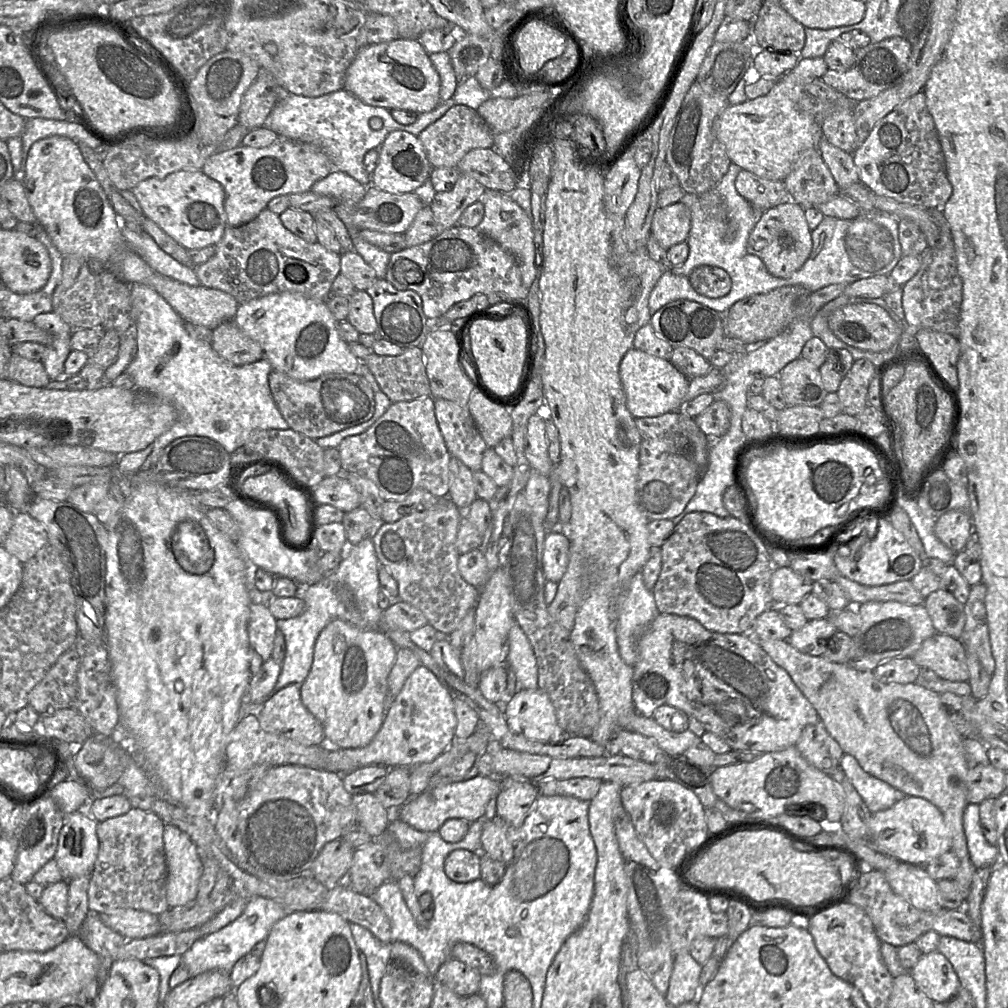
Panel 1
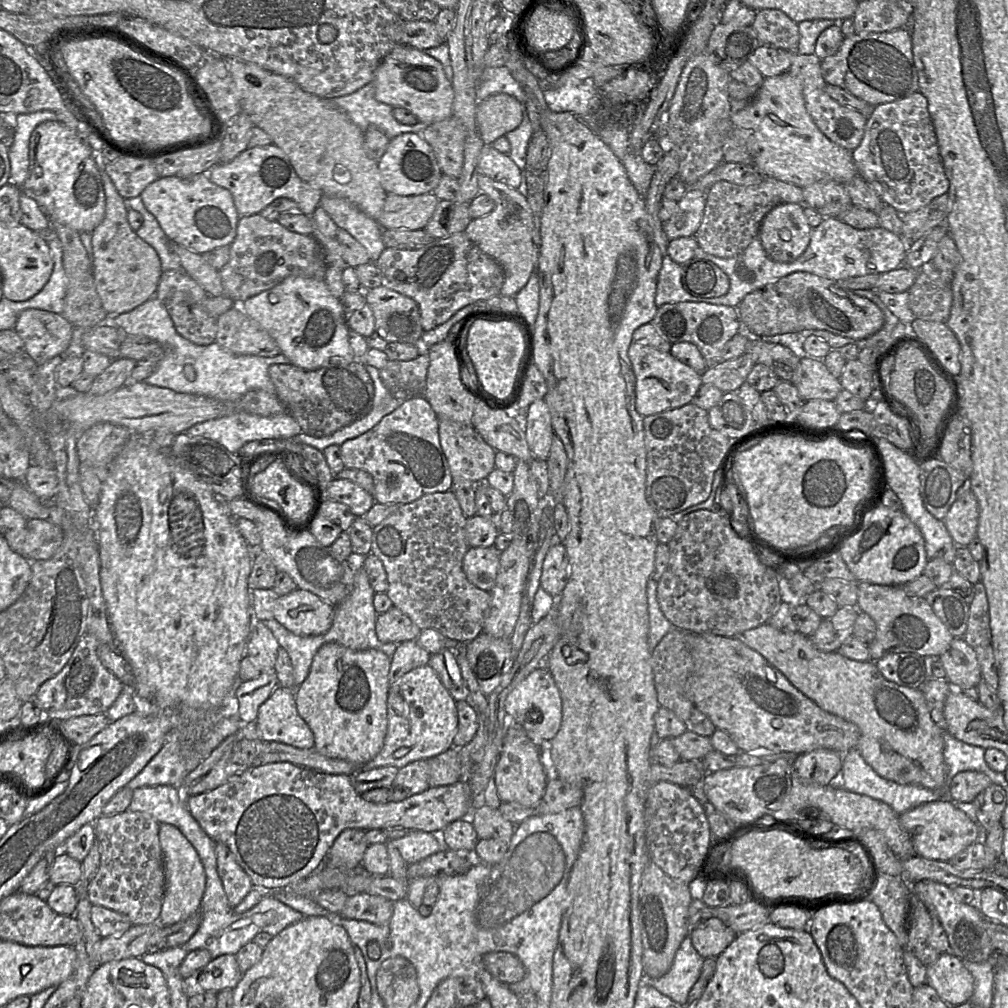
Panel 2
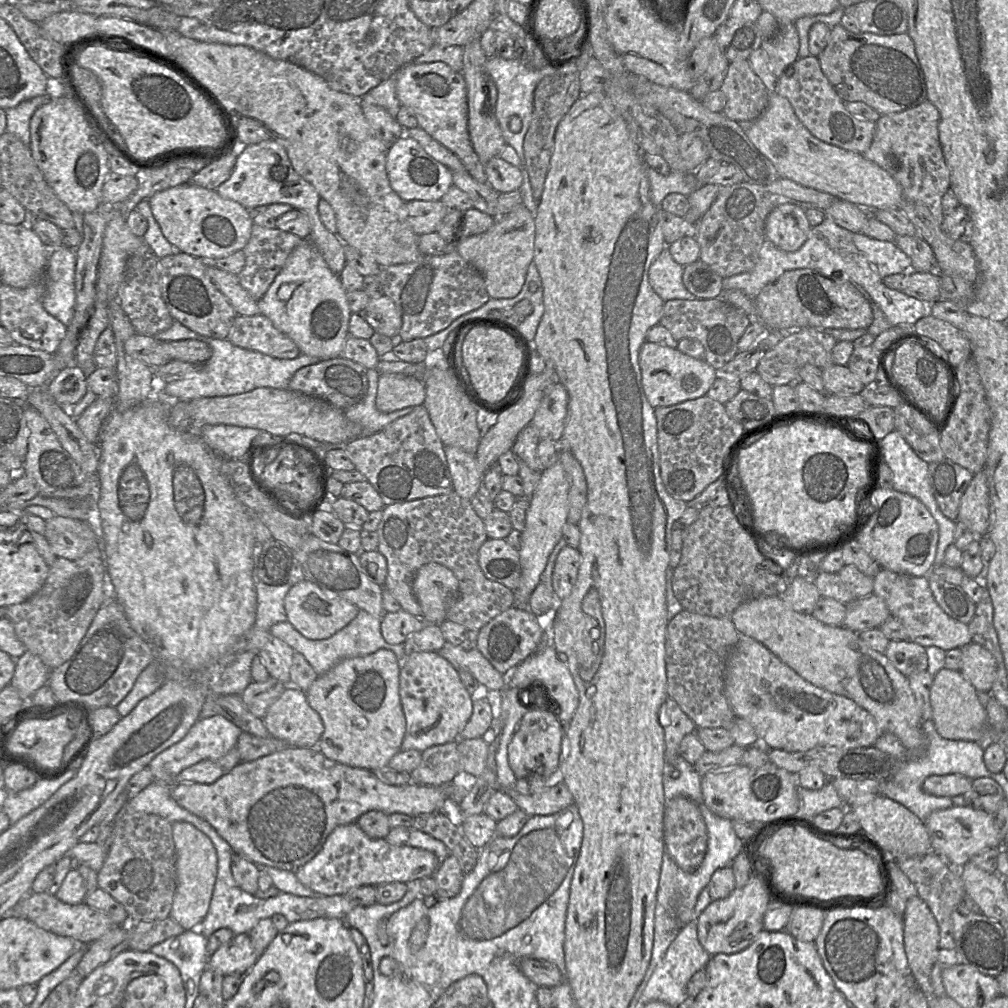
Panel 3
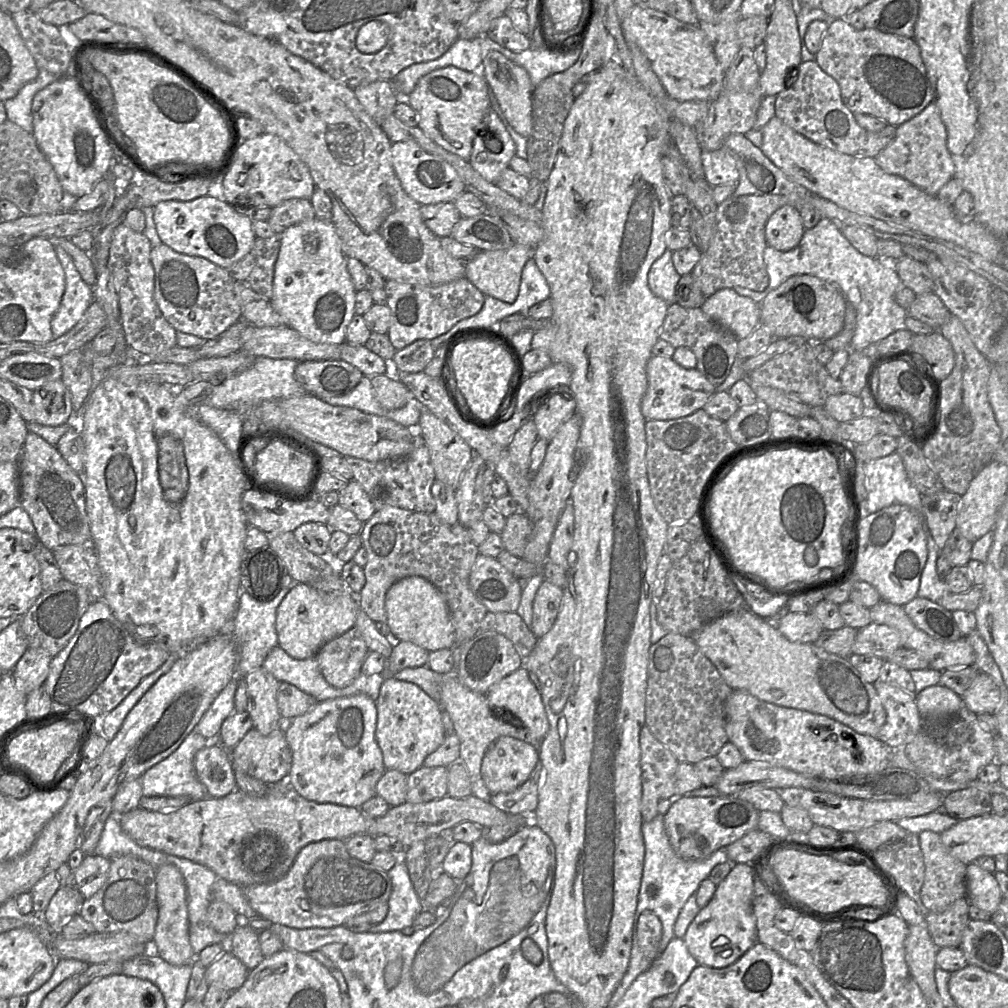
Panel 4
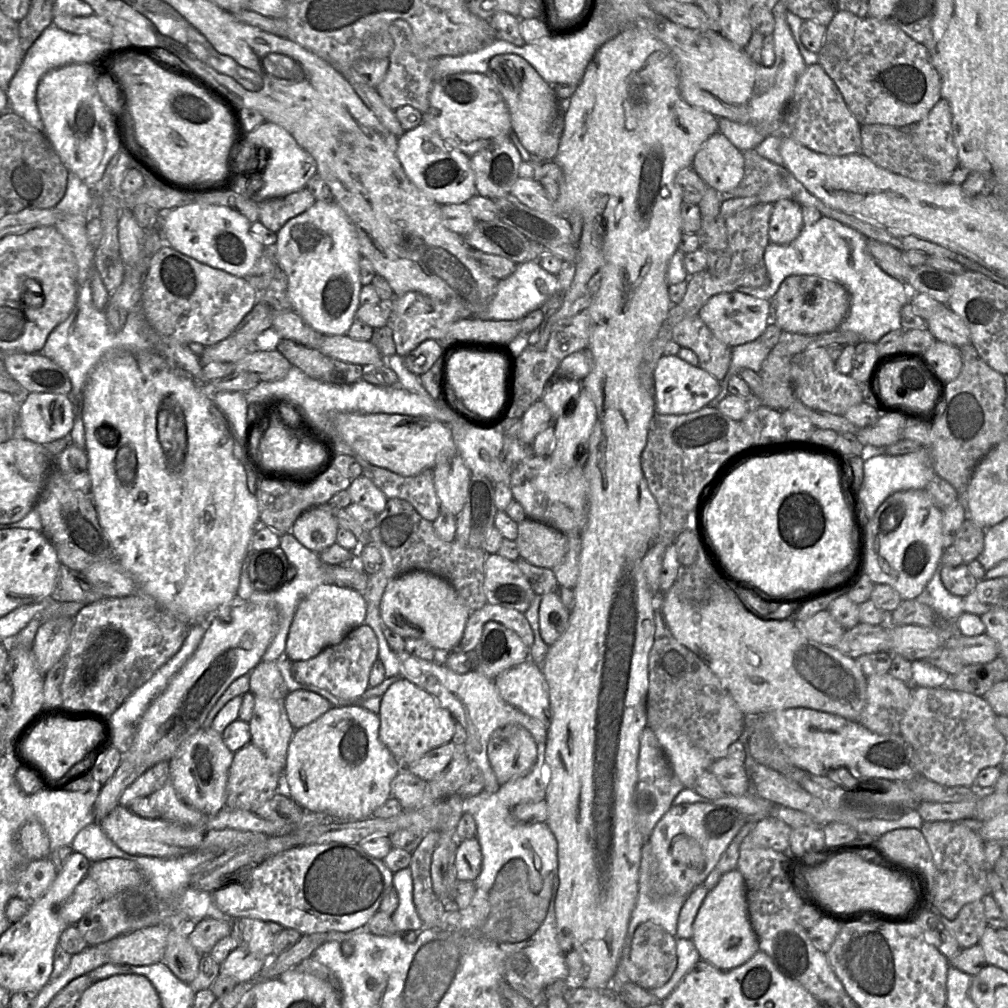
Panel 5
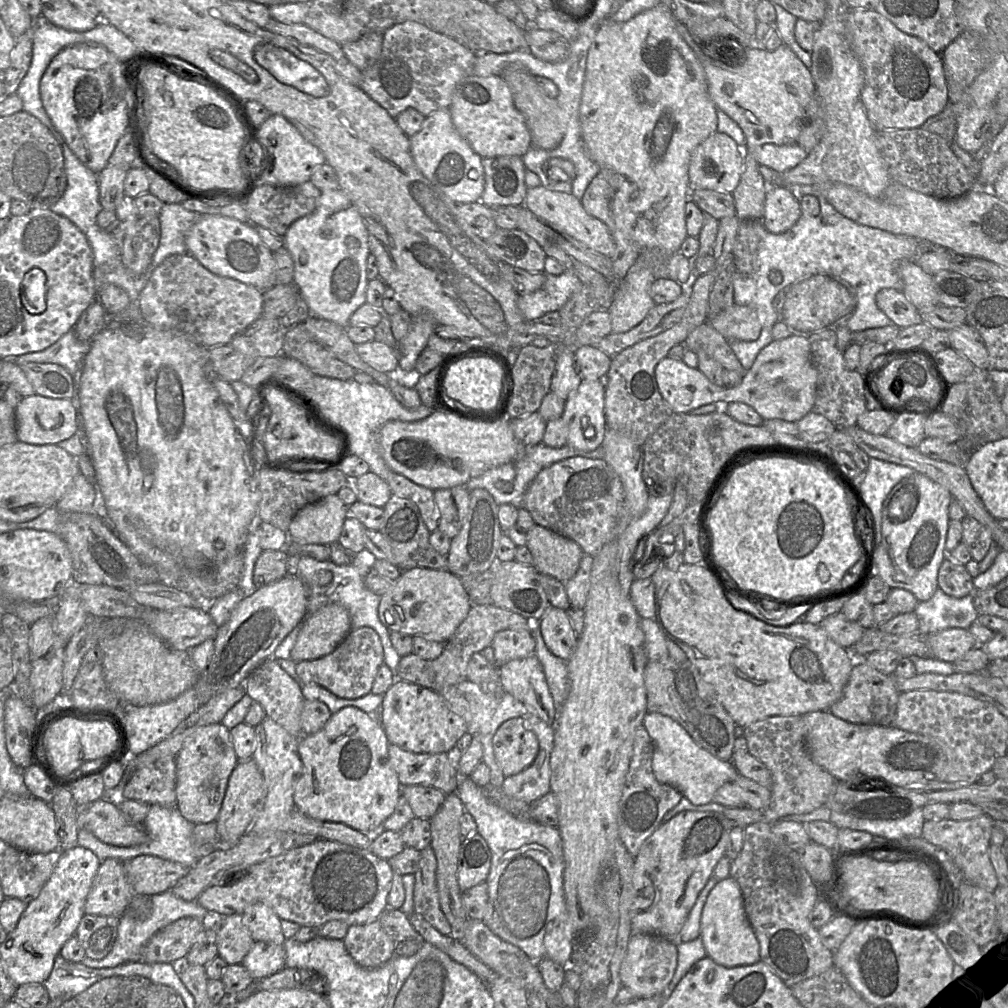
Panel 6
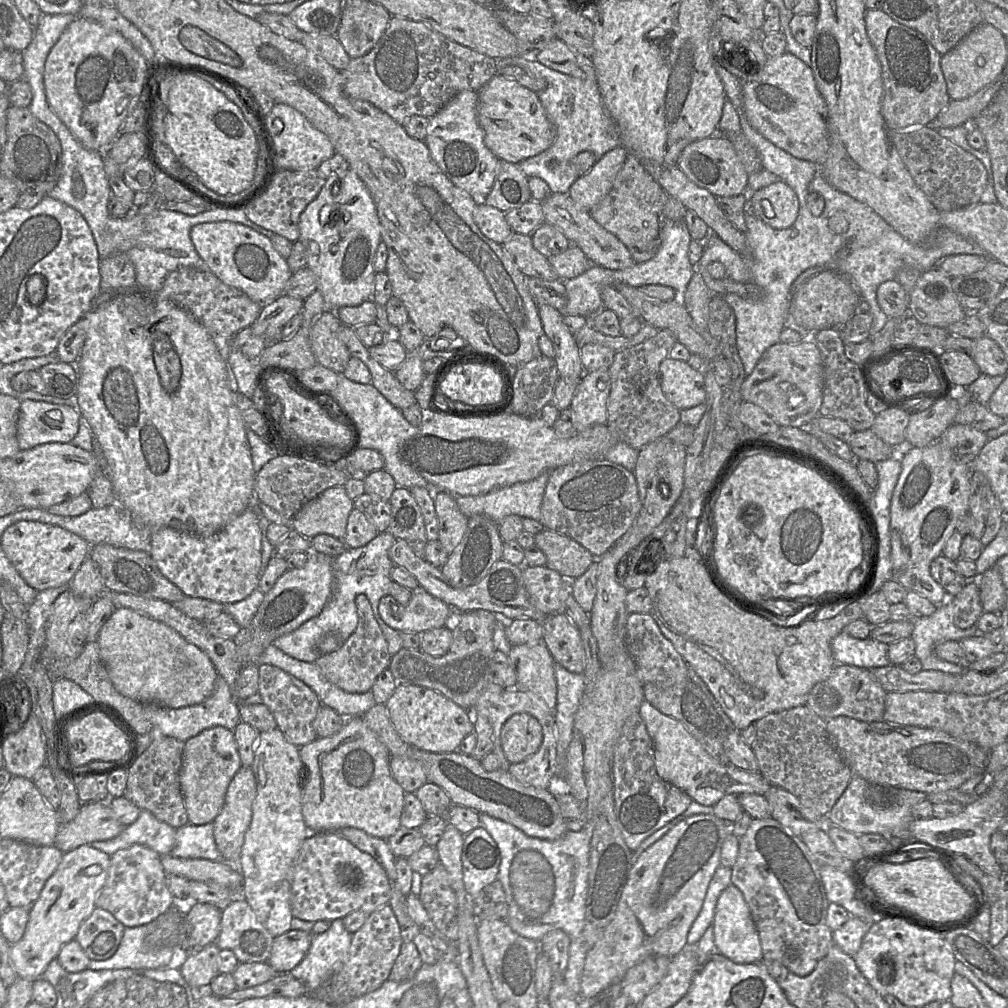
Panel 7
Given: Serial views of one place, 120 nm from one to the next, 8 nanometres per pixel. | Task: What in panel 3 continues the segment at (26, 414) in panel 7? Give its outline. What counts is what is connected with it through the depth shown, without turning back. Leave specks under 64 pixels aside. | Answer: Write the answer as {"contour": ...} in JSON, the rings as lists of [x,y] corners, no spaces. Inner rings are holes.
{"contour":[[[70,365],[51,377],[47,390],[57,404],[67,409],[86,394],[86,378],[79,367]]]}

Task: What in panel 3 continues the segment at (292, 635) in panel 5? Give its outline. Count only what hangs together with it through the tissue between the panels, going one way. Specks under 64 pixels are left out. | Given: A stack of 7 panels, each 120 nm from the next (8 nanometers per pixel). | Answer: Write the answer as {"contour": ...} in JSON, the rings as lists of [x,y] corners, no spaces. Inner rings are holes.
{"contour":[[[303,580],[290,588],[284,598],[284,610],[293,628],[310,640],[323,640],[332,637],[347,626],[358,613],[352,603],[334,597],[327,597],[316,585]]]}

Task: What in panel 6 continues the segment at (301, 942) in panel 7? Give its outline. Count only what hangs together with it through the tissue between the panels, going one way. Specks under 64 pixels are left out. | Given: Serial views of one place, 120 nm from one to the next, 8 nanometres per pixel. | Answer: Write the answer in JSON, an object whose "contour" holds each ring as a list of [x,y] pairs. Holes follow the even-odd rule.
{"contour":[[[255,942],[241,964],[255,981],[269,977],[286,966],[284,944]]]}

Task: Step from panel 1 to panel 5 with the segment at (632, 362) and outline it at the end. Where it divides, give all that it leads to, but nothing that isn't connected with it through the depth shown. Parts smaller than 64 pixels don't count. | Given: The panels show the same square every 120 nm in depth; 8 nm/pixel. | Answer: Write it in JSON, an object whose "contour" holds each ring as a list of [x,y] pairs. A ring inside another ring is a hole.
{"contour":[[[662,356],[654,370],[655,413],[683,415],[708,406],[721,391],[721,384],[712,375],[676,356]]]}

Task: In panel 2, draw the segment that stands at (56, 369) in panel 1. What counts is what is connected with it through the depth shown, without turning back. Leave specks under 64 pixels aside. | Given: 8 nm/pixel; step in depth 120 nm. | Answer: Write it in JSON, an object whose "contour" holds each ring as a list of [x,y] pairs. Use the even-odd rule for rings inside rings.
{"contour":[[[40,309],[23,310],[18,316],[14,330],[23,339],[26,352],[38,366],[63,354],[69,348],[73,335],[73,327],[63,315]]]}

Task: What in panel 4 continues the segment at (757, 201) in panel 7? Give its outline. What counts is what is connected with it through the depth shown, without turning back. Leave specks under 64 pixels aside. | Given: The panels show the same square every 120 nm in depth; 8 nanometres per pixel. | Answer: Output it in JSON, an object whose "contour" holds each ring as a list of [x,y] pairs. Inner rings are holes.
{"contour":[[[785,205],[775,211],[765,225],[767,245],[780,252],[796,248],[804,233],[800,211],[791,205]]]}

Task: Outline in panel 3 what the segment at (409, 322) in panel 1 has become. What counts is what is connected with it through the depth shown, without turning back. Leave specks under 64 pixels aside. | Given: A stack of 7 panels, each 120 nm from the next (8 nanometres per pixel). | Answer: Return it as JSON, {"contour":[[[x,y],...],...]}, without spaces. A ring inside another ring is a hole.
{"contour":[[[389,297],[371,298],[365,308],[365,320],[375,333],[398,339],[402,326],[401,312]]]}

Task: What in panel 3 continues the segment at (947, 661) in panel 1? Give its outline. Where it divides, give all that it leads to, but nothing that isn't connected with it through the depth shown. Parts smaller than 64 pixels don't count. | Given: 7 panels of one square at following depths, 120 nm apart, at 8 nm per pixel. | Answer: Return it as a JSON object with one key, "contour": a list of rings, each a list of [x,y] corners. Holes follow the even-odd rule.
{"contour":[[[977,643],[961,648],[959,672],[980,693],[989,693],[996,678],[997,661],[990,651]]]}

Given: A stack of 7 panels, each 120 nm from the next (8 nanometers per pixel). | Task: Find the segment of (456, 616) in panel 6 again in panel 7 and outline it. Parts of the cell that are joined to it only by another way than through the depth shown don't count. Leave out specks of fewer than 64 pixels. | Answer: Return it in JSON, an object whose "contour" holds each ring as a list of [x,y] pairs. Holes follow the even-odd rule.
{"contour":[[[420,585],[411,592],[411,599],[406,605],[391,595],[380,599],[378,613],[384,623],[404,633],[422,633],[445,627],[452,608]]]}

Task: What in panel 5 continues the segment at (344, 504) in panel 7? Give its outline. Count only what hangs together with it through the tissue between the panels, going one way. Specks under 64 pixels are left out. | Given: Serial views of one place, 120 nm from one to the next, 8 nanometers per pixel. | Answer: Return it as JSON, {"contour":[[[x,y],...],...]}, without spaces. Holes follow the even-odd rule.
{"contour":[[[330,503],[317,505],[302,513],[289,533],[309,550],[320,553],[336,543],[339,525]]]}

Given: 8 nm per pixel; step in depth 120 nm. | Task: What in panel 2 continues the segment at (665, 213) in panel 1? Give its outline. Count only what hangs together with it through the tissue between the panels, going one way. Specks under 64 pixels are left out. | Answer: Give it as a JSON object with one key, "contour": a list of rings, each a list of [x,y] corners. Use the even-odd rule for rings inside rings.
{"contour":[[[689,188],[678,202],[676,211],[662,223],[662,228],[668,240],[679,237],[692,237],[698,230],[706,206],[706,193]]]}

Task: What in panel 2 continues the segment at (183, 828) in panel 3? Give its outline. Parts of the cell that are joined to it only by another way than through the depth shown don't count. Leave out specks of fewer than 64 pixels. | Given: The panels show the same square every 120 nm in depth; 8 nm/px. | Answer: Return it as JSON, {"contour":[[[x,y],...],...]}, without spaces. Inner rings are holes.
{"contour":[[[160,824],[159,839],[165,869],[165,893],[159,921],[167,927],[187,920],[200,909],[206,875],[197,851],[175,826]]]}

